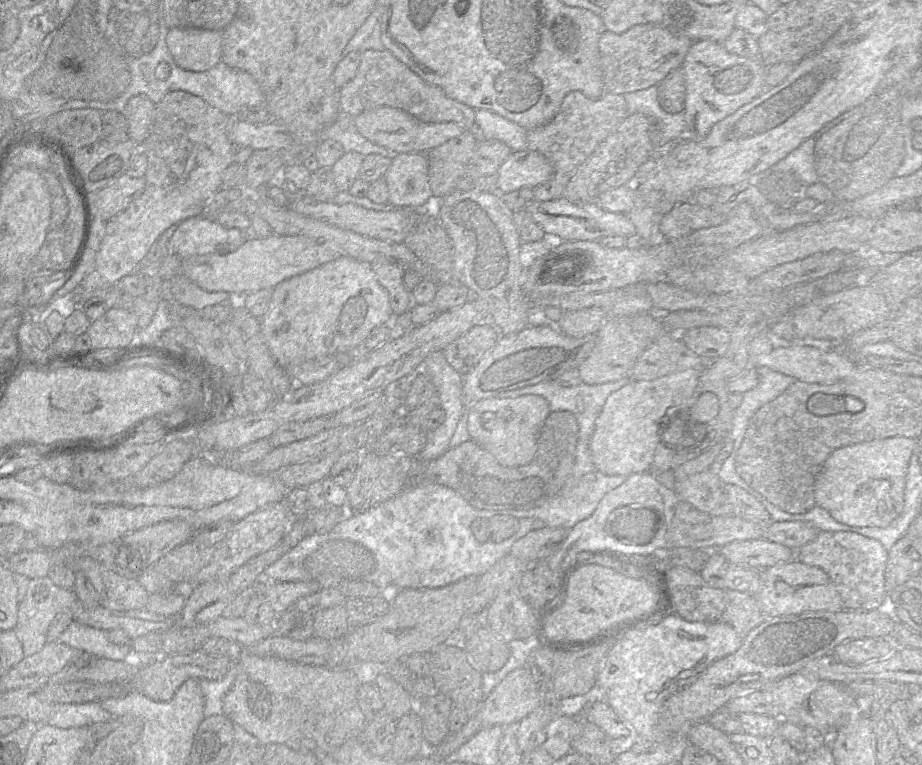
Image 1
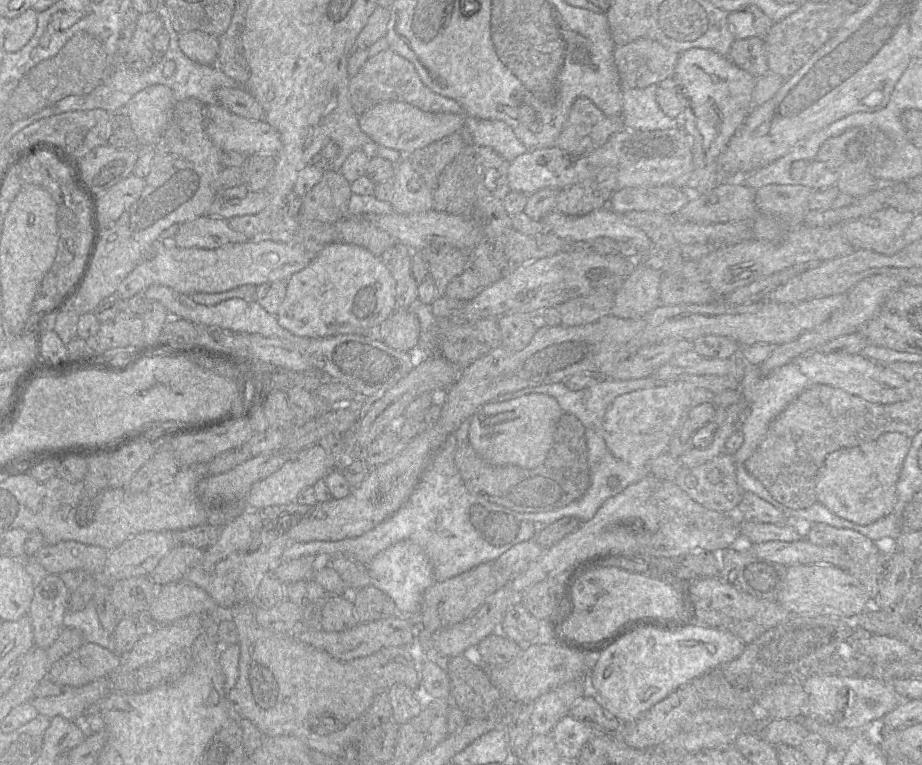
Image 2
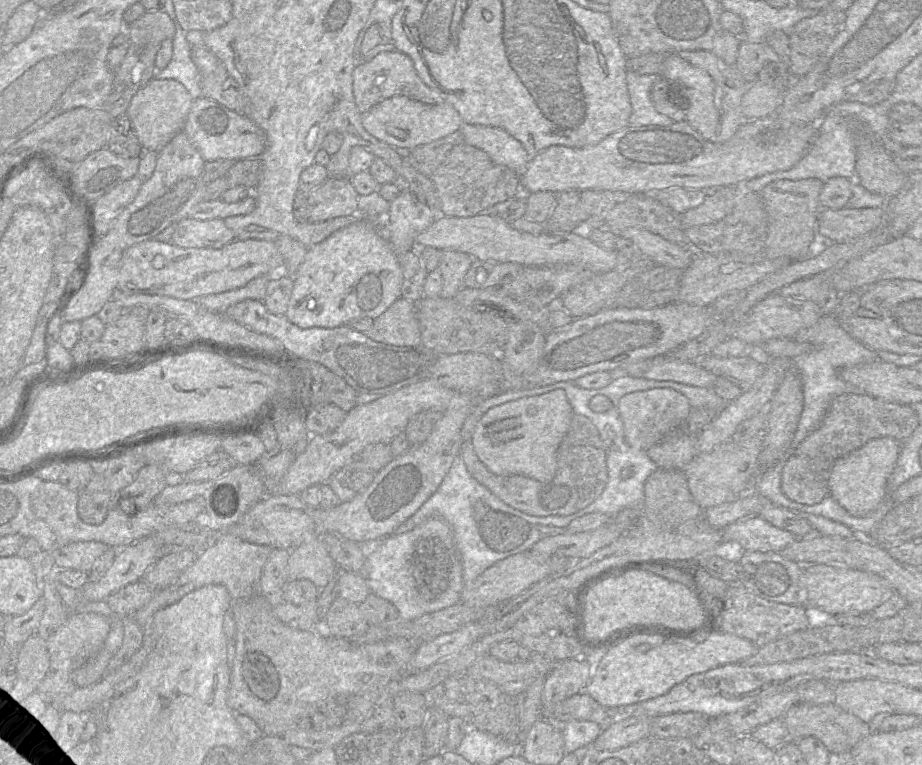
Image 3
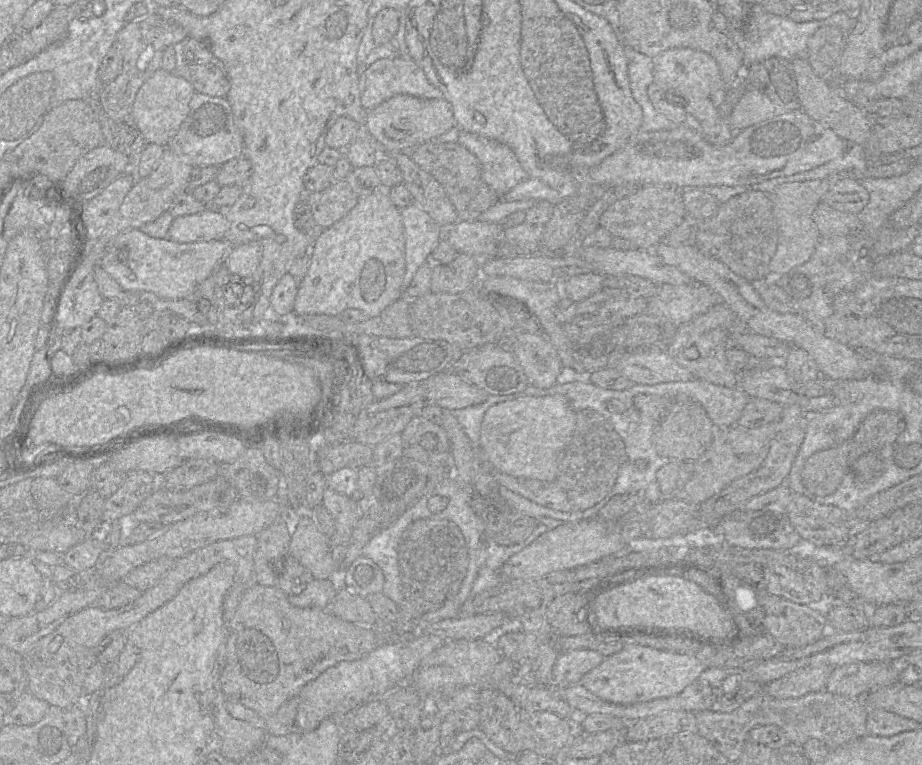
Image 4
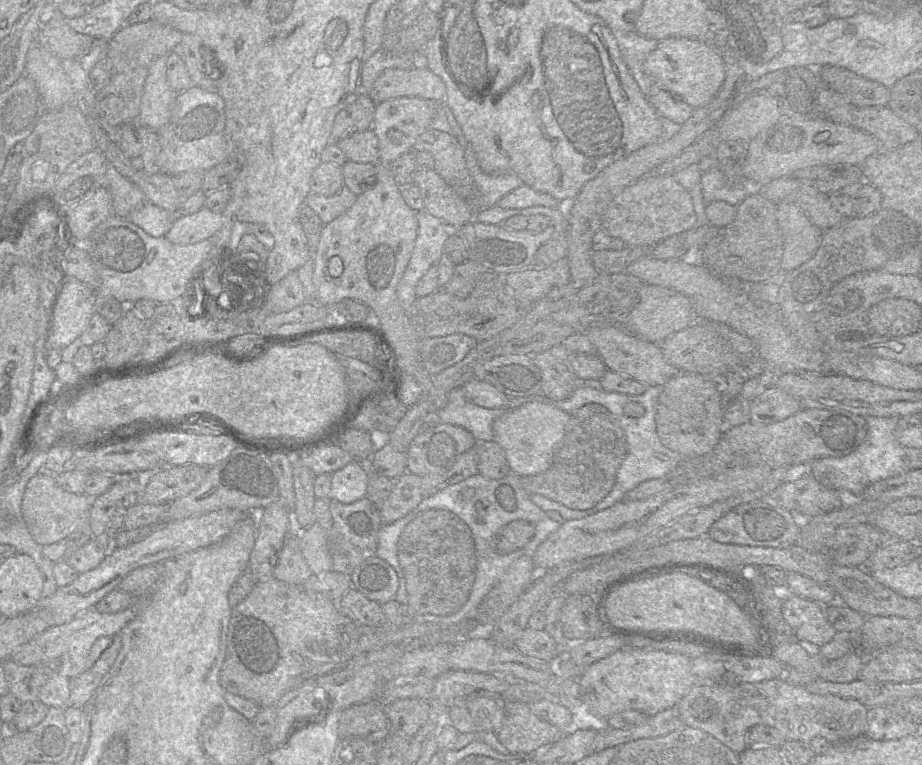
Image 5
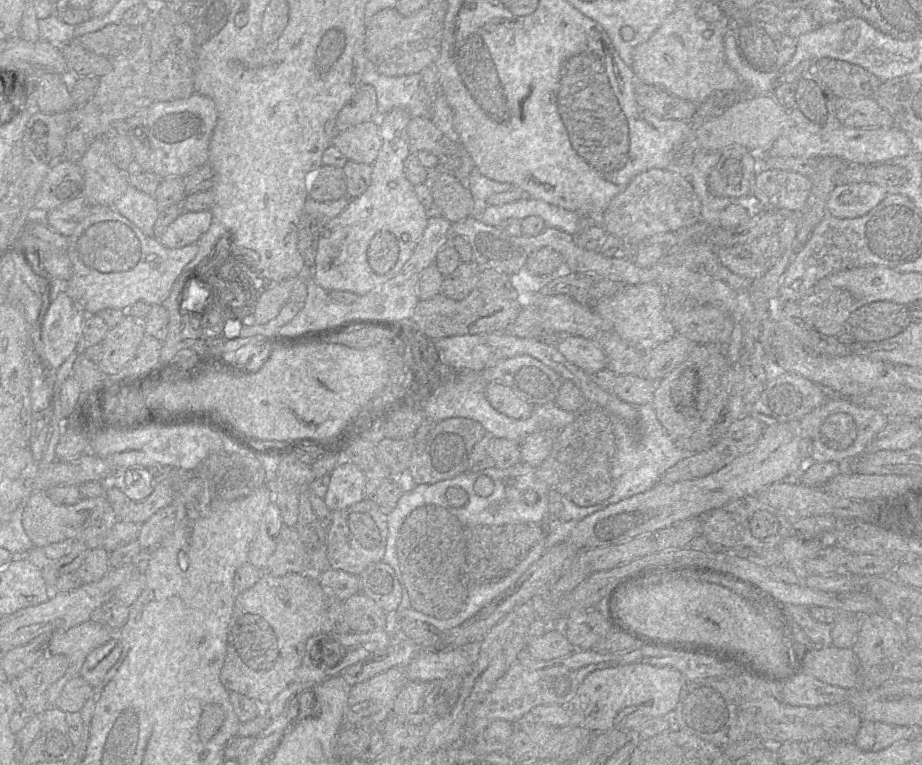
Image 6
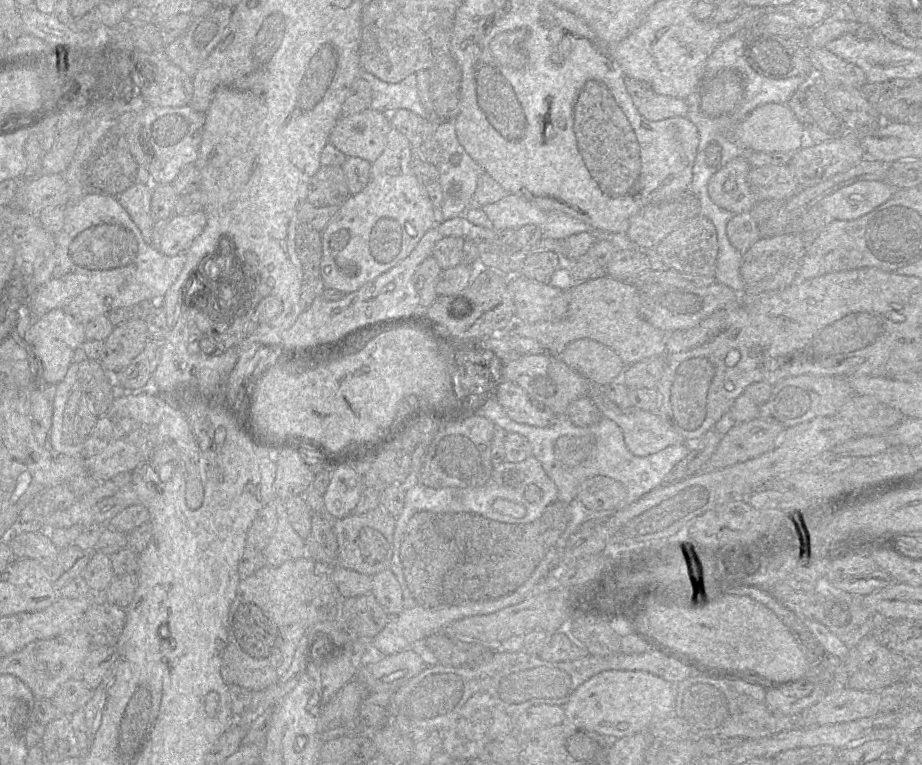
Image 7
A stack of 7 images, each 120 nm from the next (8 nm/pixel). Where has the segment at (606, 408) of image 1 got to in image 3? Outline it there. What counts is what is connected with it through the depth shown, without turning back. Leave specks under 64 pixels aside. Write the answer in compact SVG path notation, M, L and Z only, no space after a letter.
M670 388L634 391L623 396L618 403L626 442L633 448L647 451L671 432L684 428L690 411L688 399Z

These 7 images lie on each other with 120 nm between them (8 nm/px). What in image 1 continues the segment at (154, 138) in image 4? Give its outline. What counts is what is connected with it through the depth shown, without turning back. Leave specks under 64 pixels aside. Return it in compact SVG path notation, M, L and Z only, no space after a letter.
M146 94L131 97L124 114L129 124L129 137L136 143L143 143L148 137L154 121L155 104Z

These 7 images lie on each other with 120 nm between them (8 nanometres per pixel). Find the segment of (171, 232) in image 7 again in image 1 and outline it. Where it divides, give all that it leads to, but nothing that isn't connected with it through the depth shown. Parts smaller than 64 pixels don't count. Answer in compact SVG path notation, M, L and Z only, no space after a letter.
M201 215L188 218L179 226L169 241L171 253L181 258L205 254L228 254L237 250L250 237L250 232L220 225L213 216Z

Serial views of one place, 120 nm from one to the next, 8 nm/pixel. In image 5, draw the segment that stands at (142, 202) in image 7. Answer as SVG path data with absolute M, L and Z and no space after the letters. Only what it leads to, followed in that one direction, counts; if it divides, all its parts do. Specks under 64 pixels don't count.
M149 201L132 210L127 218L153 237L164 237L173 222L171 213Z

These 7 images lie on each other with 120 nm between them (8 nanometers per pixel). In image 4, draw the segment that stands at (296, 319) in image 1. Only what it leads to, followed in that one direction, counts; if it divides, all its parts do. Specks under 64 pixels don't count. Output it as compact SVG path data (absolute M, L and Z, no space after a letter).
M381 187L368 196L359 197L357 204L346 216L331 227L320 230L311 246L310 260L307 273L298 286L293 311L296 315L325 314L338 316L348 308L355 308L363 311L369 318L372 318L378 316L387 306L402 297L402 280L405 274L405 231L401 211L392 203L387 190Z

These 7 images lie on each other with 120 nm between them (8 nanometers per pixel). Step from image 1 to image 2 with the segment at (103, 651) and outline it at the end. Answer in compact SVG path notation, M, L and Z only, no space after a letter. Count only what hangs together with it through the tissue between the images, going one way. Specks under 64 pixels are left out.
M91 600L81 611L66 611L63 618L64 628L79 630L85 643L97 644L111 652L115 652L112 635L102 626L95 603Z

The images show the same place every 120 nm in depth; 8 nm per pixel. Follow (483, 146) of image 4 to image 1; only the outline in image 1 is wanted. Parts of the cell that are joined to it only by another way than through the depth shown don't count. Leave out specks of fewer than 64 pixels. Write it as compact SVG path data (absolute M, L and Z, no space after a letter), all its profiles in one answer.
M475 110L475 122L481 128L485 140L504 142L513 152L527 149L527 131L517 123L494 112Z

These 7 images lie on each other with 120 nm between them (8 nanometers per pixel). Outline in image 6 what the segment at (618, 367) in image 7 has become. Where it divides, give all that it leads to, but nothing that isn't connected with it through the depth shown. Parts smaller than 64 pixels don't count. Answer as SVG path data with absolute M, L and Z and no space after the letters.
M568 335L556 347L569 362L589 375L607 367L607 357L604 351L590 339Z

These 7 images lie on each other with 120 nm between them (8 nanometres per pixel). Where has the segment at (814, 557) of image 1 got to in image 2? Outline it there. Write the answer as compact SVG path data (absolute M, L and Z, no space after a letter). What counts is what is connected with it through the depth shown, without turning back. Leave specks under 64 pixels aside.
M824 523L812 524L807 540L816 545L837 545L844 549L850 557L847 572L860 581L873 603L885 572L886 556L875 542L854 530Z

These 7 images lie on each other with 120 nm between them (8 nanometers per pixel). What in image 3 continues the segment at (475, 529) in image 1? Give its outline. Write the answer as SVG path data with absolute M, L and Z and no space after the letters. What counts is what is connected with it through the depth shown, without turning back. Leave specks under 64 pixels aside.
M477 501L473 505L473 517L479 525L482 539L489 548L497 552L507 552L519 548L519 553L530 551L531 547L545 536L564 533L565 528L548 525L532 525L524 519L497 510Z

